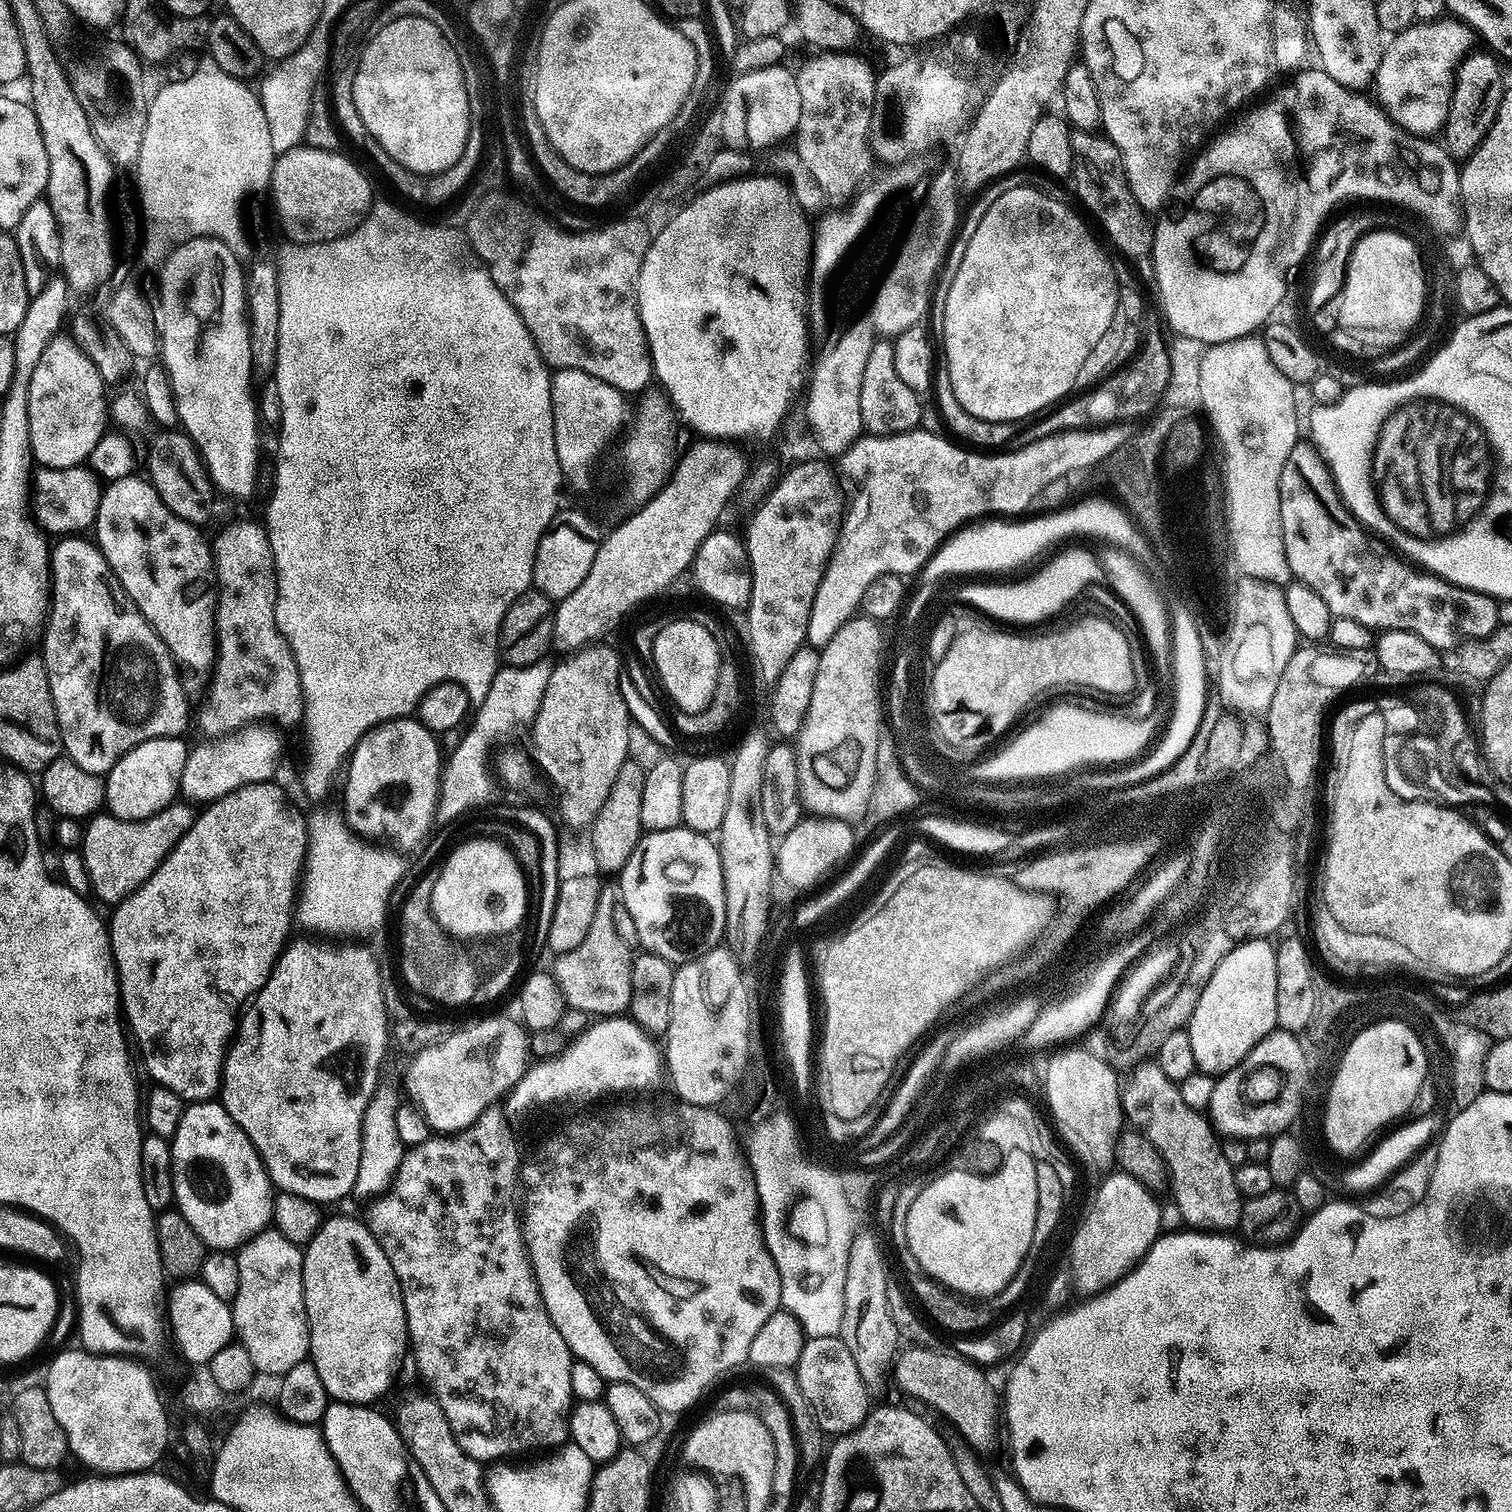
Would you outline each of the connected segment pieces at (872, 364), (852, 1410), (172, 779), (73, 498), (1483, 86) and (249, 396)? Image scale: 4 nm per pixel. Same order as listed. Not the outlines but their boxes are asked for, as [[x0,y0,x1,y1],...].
[[861,338,922,436],[794,1336,870,1433],[104,736,189,820],[30,466,101,538],[1442,50,1506,162],[154,236,260,500]]

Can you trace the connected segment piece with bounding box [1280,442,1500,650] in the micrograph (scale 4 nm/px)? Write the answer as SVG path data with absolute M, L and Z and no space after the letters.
M1296 443L1294 450L1290 450L1290 458L1286 458L1286 466L1282 466L1280 529L1286 562L1290 562L1293 577L1306 582L1314 594L1320 595L1322 602L1330 606L1333 617L1354 618L1354 622L1362 622L1362 626L1373 630L1410 630L1410 634L1418 634L1422 642L1428 642L1437 650L1456 650L1466 640L1481 640L1500 624L1500 604L1492 597L1459 588L1440 576L1417 570L1407 559L1397 555L1385 541L1374 538L1367 528L1361 528L1340 501L1332 474L1325 468L1320 453L1311 443Z

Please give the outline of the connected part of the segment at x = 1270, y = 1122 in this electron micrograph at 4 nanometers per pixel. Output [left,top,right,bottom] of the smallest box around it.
[1206,1030,1309,1141]

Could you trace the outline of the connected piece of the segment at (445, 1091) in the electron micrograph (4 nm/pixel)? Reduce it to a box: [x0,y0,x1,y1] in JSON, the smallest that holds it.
[404,1016,530,1134]

